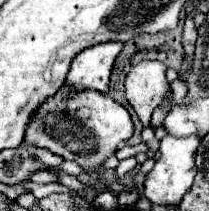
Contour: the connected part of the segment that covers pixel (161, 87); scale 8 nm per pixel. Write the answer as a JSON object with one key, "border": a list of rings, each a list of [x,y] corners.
{"border":[[[141,61],[129,71],[125,79],[127,101],[141,119],[143,127],[149,127],[153,111],[169,91],[165,71],[167,67],[159,61]]]}

